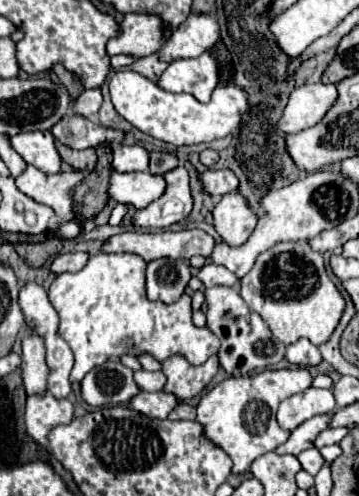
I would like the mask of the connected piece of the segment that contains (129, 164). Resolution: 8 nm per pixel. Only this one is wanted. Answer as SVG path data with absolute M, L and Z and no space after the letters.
M121 145L113 151L111 167L119 173L127 171L147 171L149 151L141 145Z

